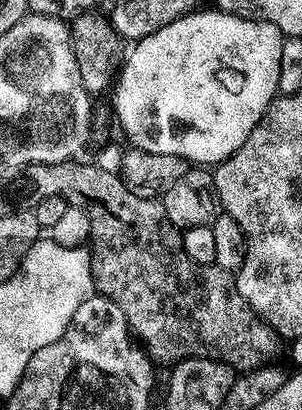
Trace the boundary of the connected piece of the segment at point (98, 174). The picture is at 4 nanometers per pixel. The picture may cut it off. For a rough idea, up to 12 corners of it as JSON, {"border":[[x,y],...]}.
{"border":[[95,162],[19,172],[90,217],[93,288],[153,364],[237,373],[282,340],[159,198]]}

